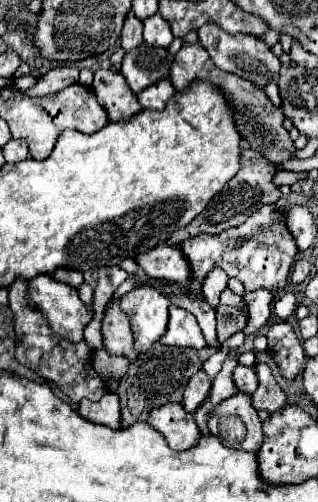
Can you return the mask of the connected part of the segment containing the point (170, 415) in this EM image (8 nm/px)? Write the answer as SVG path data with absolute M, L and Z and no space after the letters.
M169 402L161 408L151 410L149 426L155 428L173 450L187 450L197 444L199 428L193 416L183 408L181 402Z

